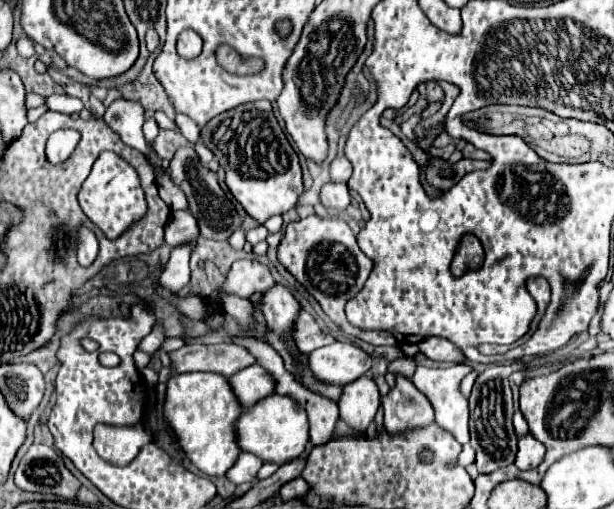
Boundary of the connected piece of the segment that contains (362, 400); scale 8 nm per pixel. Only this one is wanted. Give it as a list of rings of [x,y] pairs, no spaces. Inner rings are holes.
[[[361,376],[343,388],[343,394],[339,398],[339,416],[353,430],[365,432],[375,418],[379,404],[381,396],[377,384],[371,378]]]

